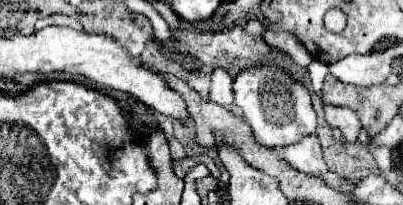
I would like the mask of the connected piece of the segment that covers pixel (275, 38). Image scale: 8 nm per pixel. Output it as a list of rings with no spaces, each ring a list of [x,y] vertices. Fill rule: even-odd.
[[[265,28],[265,40],[271,48],[277,48],[283,54],[289,54],[299,66],[309,66],[313,60],[313,56],[305,52],[303,44],[299,40],[295,40],[295,36],[291,36],[291,34],[273,34]]]

